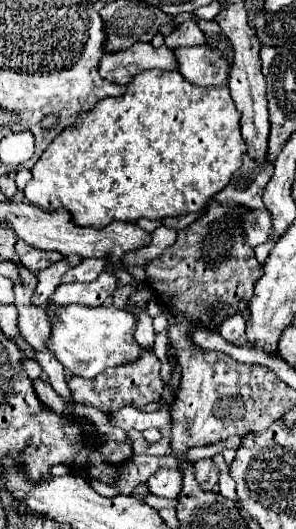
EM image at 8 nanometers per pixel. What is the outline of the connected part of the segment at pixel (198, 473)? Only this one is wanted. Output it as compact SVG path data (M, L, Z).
M199 459L195 463L195 477L203 489L211 491L219 481L219 467L213 459Z

